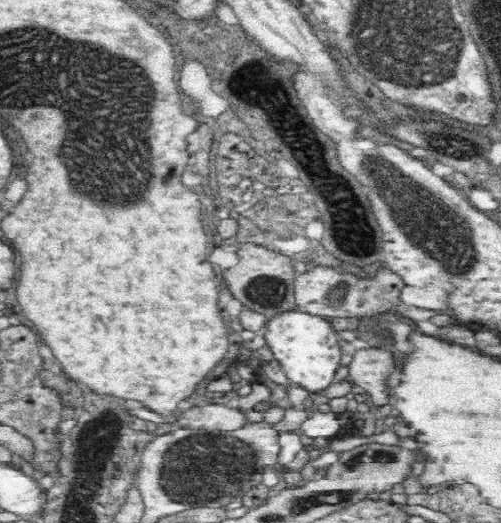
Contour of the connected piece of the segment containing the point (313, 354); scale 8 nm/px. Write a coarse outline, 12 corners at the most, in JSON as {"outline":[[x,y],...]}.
{"outline":[[303,310],[265,338],[289,382],[323,394],[341,366],[330,320]]}

